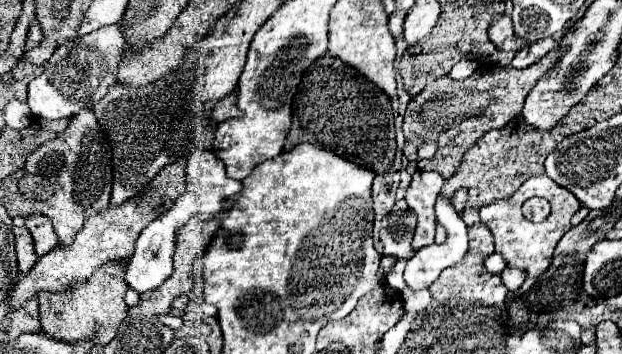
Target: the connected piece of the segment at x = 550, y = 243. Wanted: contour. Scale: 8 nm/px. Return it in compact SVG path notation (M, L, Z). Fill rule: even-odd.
M531 176L527 182L521 184L521 188L515 194L511 194L511 198L501 198L483 206L481 220L493 232L495 252L503 254L509 266L523 266L523 270L527 270L527 276L533 278L533 276L541 276L549 268L555 246L563 238L563 234L571 228L571 216L579 208L581 208L579 200L569 190L555 184L549 176ZM533 196L541 196L551 204L551 214L539 224L529 222L521 212L523 202Z

